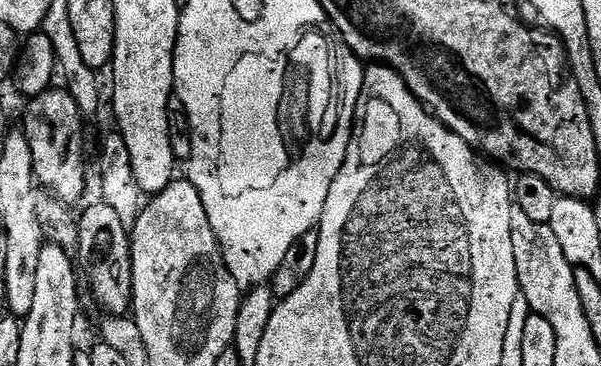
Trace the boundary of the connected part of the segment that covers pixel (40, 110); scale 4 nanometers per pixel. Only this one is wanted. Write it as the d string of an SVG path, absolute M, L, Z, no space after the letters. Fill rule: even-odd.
M51 86L27 103L30 105L26 108L24 131L28 146L32 146L35 181L55 199L74 206L86 192L86 128L72 94L65 87L58 87Z

